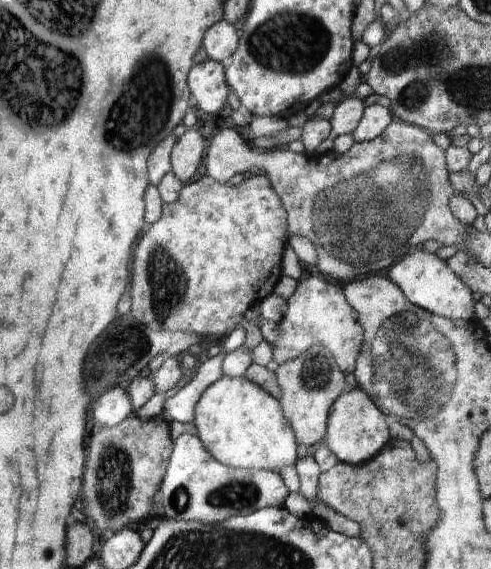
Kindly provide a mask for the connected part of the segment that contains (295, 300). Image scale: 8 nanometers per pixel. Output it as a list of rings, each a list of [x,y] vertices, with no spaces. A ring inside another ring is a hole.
[[[305,277],[287,301],[287,313],[277,324],[280,332],[276,346],[272,348],[272,359],[282,364],[314,345],[325,346],[344,375],[352,374],[362,348],[364,329],[358,321],[357,312],[344,296],[344,284],[329,283],[327,277]]]

